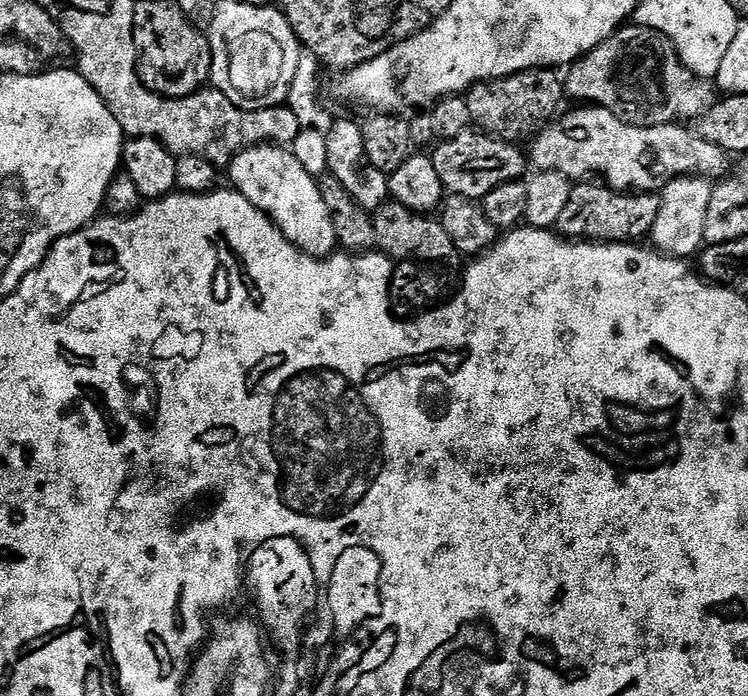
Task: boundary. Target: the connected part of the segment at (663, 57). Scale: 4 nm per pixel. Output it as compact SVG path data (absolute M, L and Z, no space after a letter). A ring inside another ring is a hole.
M621 26L609 40L604 40L594 50L580 57L566 72L566 96L572 102L584 106L595 106L610 110L614 118L630 126L653 128L663 124L695 121L711 104L716 103L718 92L709 81L696 76L680 61L680 55L671 40L667 40L658 30L639 26Z

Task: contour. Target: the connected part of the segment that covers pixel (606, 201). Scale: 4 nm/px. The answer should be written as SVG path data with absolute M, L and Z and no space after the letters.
M580 182L573 187L555 231L565 240L577 242L640 242L651 233L659 209L656 192L617 192L600 182Z

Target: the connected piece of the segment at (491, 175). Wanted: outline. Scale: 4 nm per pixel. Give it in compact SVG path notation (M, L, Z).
M469 130L458 134L458 138L437 143L431 157L438 170L438 178L442 178L445 189L451 195L480 202L498 186L525 175L526 156L520 150L515 144L495 140L493 136L486 136L479 130Z

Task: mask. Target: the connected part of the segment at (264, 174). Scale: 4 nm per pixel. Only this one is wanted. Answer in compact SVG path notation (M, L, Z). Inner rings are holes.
M257 144L255 148L242 150L233 158L226 169L226 176L232 179L231 187L243 194L246 202L250 202L259 212L271 218L272 224L285 238L298 250L302 250L311 256L325 257L333 255L337 251L336 235L334 234L334 222L330 218L330 210L320 193L320 185L317 177L312 176L298 162L298 158L291 150L284 146L274 144Z

